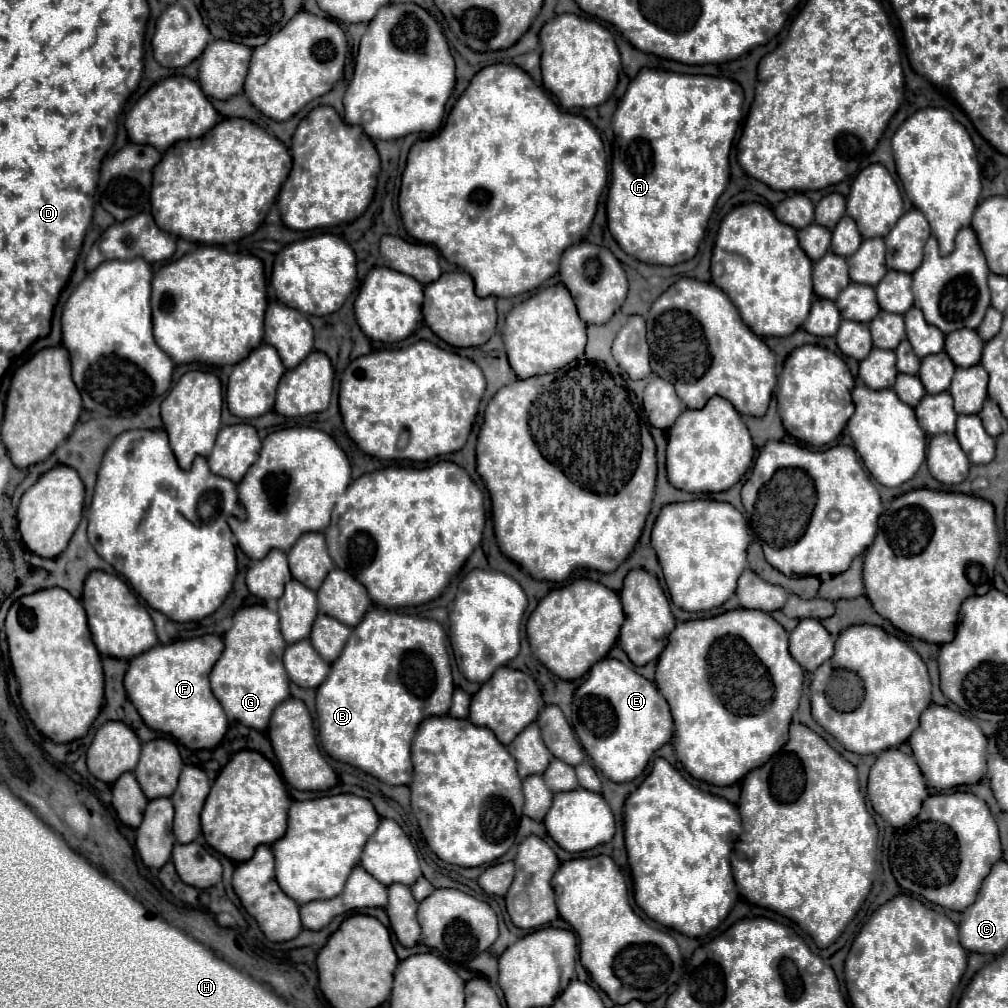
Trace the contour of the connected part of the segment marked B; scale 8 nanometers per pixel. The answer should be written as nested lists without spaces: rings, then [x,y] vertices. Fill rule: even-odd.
[[[375,607],[367,611],[357,627],[353,627],[341,657],[331,663],[329,677],[317,689],[317,731],[321,747],[333,759],[349,763],[387,785],[409,785],[413,777],[413,735],[423,719],[449,711],[453,689],[443,627],[433,619]]]

